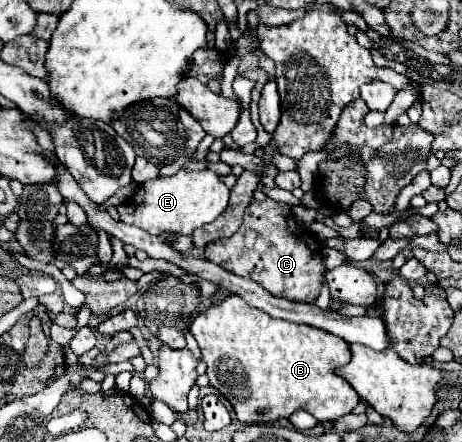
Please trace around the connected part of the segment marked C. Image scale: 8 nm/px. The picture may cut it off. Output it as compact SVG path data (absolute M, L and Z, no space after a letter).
M253 198L245 210L241 228L231 238L221 238L205 246L205 258L237 276L253 278L277 298L307 304L317 300L325 274L323 252L317 238L295 222L291 206L271 198L263 202Z

